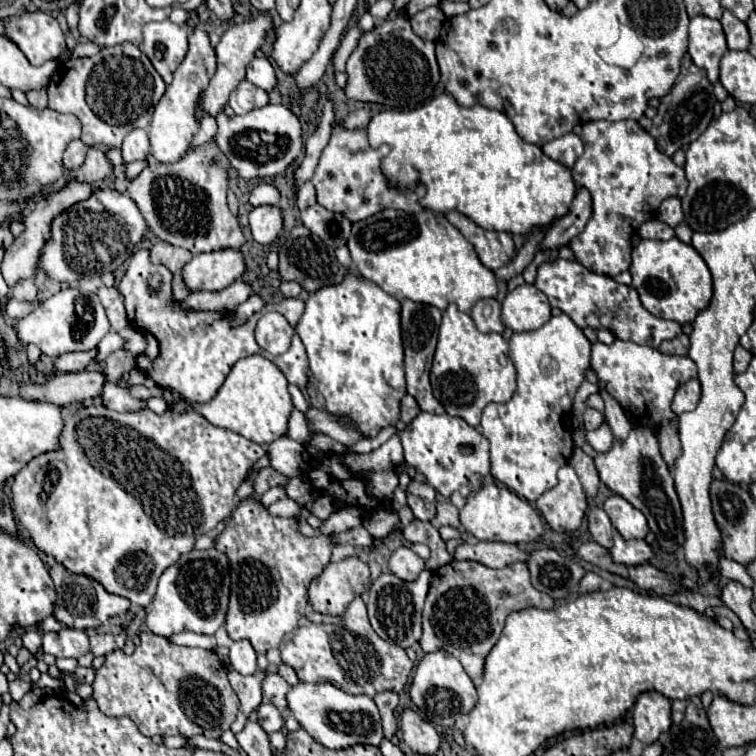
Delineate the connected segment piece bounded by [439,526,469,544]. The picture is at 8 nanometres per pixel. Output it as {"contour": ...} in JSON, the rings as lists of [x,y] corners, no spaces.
{"contour":[[[443,526],[443,528],[439,528],[439,534],[441,534],[441,538],[443,538],[445,542],[451,540],[451,538],[455,538],[455,540],[463,540],[463,542],[467,544],[467,540],[469,540],[467,532],[459,532],[459,530],[453,528],[453,526]]]}

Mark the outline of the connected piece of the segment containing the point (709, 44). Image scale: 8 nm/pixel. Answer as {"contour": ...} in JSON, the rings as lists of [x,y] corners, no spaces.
{"contour":[[[703,14],[691,18],[687,52],[699,68],[707,70],[707,76],[713,84],[719,82],[719,60],[727,52],[721,22]]]}

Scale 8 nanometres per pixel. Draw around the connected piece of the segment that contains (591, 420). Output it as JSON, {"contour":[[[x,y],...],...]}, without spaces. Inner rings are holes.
{"contour":[[[587,408],[587,410],[585,410],[583,424],[585,424],[587,430],[595,430],[595,428],[599,428],[603,420],[605,420],[605,416],[603,416],[601,412],[597,412],[597,410],[593,410],[593,408]]]}

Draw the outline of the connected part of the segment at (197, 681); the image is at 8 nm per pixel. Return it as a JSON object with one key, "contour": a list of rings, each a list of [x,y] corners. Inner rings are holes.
{"contour":[[[153,632],[141,634],[141,644],[131,656],[125,656],[121,650],[115,650],[105,656],[105,664],[97,670],[93,682],[93,698],[99,710],[107,716],[129,716],[141,734],[145,736],[193,736],[203,734],[207,738],[219,738],[221,732],[229,730],[235,722],[239,710],[239,698],[227,680],[227,670],[213,650],[189,648],[169,644],[167,638],[155,636]]]}

